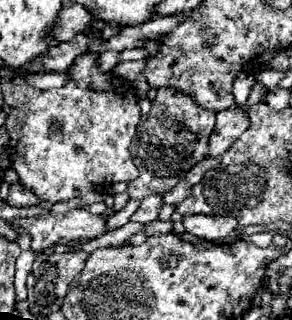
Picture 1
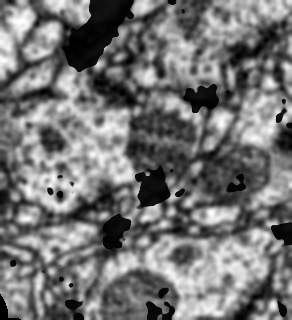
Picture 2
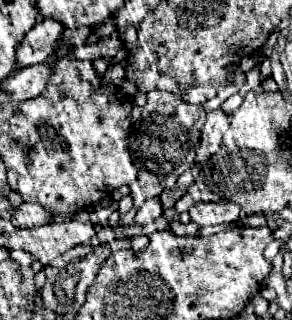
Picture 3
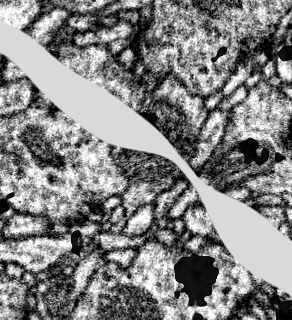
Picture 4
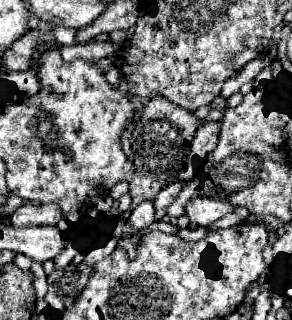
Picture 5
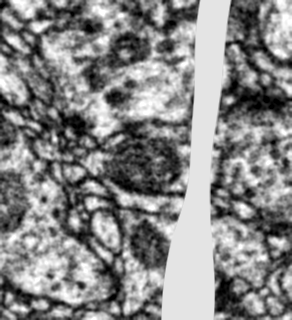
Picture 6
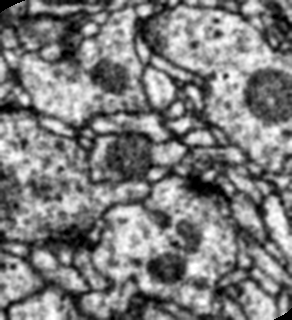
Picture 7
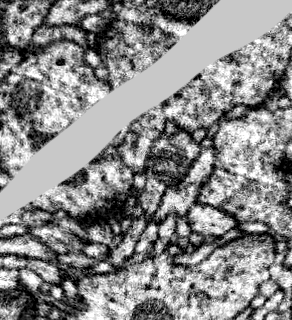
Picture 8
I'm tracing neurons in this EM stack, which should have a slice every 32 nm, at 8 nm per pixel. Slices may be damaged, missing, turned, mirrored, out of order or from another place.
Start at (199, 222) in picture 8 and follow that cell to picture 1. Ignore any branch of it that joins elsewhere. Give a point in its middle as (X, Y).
(219, 227)

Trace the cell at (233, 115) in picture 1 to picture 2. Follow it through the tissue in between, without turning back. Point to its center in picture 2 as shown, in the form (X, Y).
(221, 117)

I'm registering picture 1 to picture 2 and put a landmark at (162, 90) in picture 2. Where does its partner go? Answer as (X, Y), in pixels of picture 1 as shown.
(172, 93)

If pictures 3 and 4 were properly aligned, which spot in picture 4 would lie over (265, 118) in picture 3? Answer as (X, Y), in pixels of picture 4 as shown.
(268, 114)

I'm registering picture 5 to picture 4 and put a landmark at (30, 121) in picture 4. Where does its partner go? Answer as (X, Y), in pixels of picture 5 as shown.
(39, 109)

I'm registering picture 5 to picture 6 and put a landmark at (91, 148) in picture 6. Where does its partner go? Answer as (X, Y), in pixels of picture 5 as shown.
(127, 185)

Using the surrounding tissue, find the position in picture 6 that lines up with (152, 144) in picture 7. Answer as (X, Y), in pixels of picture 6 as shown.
(115, 173)

